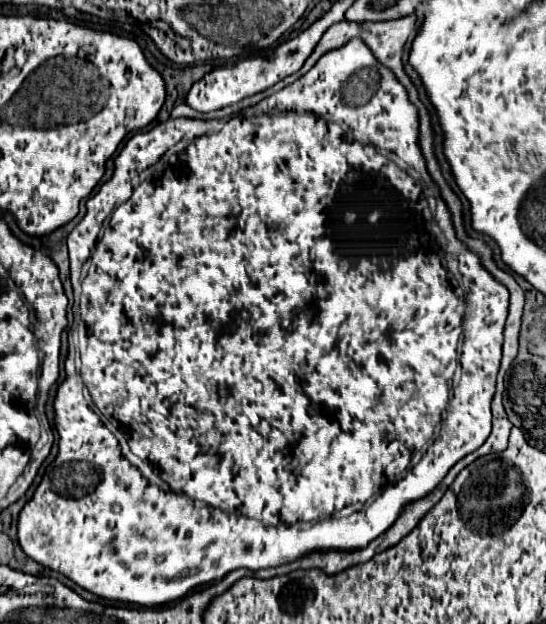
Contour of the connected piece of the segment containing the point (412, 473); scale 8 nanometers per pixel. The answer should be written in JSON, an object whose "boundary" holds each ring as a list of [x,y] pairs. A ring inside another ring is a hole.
{"boundary":[[[353,38],[353,40],[351,40],[351,42],[347,42],[347,44],[345,44],[345,46],[341,46],[341,48],[337,48],[337,50],[331,50],[331,52],[327,52],[327,54],[323,54],[323,56],[321,56],[321,58],[319,58],[319,62],[317,62],[317,64],[315,64],[315,66],[313,66],[313,68],[311,68],[311,70],[309,70],[309,72],[307,72],[307,74],[303,74],[303,76],[301,76],[301,78],[299,78],[299,80],[295,80],[295,82],[293,82],[293,84],[289,84],[289,86],[285,86],[285,88],[283,88],[283,90],[281,90],[281,92],[277,92],[277,94],[273,94],[273,96],[269,96],[269,98],[265,98],[265,100],[263,100],[263,102],[259,102],[259,104],[255,104],[255,106],[251,106],[251,108],[245,108],[245,110],[241,110],[241,112],[239,112],[239,114],[235,114],[235,116],[231,116],[231,118],[229,118],[229,120],[225,120],[225,122],[223,122],[223,126],[221,126],[221,128],[219,128],[219,130],[217,130],[217,132],[215,132],[215,120],[207,120],[207,122],[203,122],[203,120],[189,120],[189,122],[193,122],[193,124],[191,124],[191,126],[189,126],[189,128],[183,128],[183,120],[187,120],[187,118],[175,118],[175,120],[173,120],[173,118],[169,118],[169,120],[167,120],[167,122],[159,122],[159,124],[155,124],[155,126],[153,126],[153,128],[151,128],[151,130],[147,130],[147,132],[137,132],[137,134],[135,134],[135,136],[131,136],[131,138],[129,138],[129,140],[127,140],[127,144],[125,144],[125,146],[123,146],[123,150],[121,150],[121,152],[119,152],[119,156],[117,156],[117,158],[115,158],[115,162],[113,162],[113,164],[115,164],[115,168],[113,168],[113,176],[111,176],[111,178],[109,178],[109,180],[107,180],[107,182],[105,182],[105,184],[103,184],[103,186],[101,186],[101,188],[99,188],[99,192],[97,192],[97,194],[95,194],[95,196],[91,196],[91,198],[89,198],[89,199],[88,199],[88,200],[87,200],[87,212],[85,212],[85,216],[83,216],[83,222],[81,222],[81,224],[77,224],[77,226],[75,226],[75,228],[73,228],[73,230],[71,230],[71,234],[69,234],[69,236],[67,236],[67,246],[69,246],[69,261],[70,261],[70,281],[71,281],[71,284],[72,284],[72,287],[73,287],[73,293],[74,293],[74,295],[80,295],[80,292],[81,292],[81,286],[83,286],[83,292],[81,292],[81,300],[79,300],[79,306],[81,306],[81,324],[79,324],[79,354],[81,354],[81,376],[83,376],[83,382],[85,382],[85,386],[87,386],[87,388],[89,388],[89,394],[91,394],[91,398],[93,398],[93,402],[95,402],[95,405],[94,405],[94,404],[93,404],[93,402],[91,402],[91,398],[85,398],[85,396],[83,396],[83,384],[81,384],[81,382],[79,382],[79,368],[77,368],[77,366],[75,366],[75,355],[76,355],[76,354],[75,354],[75,351],[74,351],[74,348],[73,348],[73,347],[70,347],[70,348],[69,348],[69,352],[68,352],[68,355],[67,355],[67,358],[66,358],[66,360],[65,360],[65,372],[67,372],[67,378],[65,378],[65,380],[63,380],[63,382],[61,382],[61,386],[59,386],[59,390],[57,390],[57,396],[55,396],[55,404],[53,404],[53,406],[55,406],[55,426],[57,426],[57,432],[59,432],[59,436],[61,436],[61,438],[59,438],[59,454],[57,454],[57,458],[55,458],[55,462],[53,462],[53,464],[49,464],[49,468],[47,468],[47,470],[45,470],[45,476],[43,476],[43,480],[41,480],[41,484],[39,484],[39,486],[37,486],[37,490],[35,490],[35,494],[33,494],[33,498],[31,498],[31,500],[29,500],[29,502],[27,502],[27,504],[25,504],[25,508],[23,508],[23,510],[21,510],[21,514],[19,514],[19,522],[17,522],[17,540],[19,540],[19,544],[21,544],[21,548],[23,548],[23,552],[25,552],[25,554],[27,554],[27,556],[29,556],[29,558],[33,558],[33,560],[35,560],[35,562],[39,562],[39,564],[43,564],[43,566],[45,566],[45,568],[51,568],[51,570],[55,570],[55,572],[61,572],[61,574],[65,574],[65,576],[67,576],[67,578],[71,578],[71,580],[73,580],[73,582],[75,582],[75,584],[77,584],[77,586],[81,586],[81,588],[85,588],[85,590],[87,590],[87,592],[91,592],[91,594],[95,594],[95,596],[99,596],[99,598],[109,598],[109,600],[119,600],[119,602],[129,602],[129,604],[139,604],[139,606],[159,606],[159,604],[165,604],[165,602],[171,602],[171,600],[179,600],[179,598],[183,598],[183,596],[185,596],[185,594],[187,594],[187,592],[189,592],[189,590],[191,590],[191,588],[195,588],[195,586],[201,586],[201,584],[209,584],[209,582],[213,582],[213,580],[219,580],[219,578],[223,578],[223,576],[225,576],[225,574],[227,574],[227,572],[231,572],[231,570],[235,570],[235,568],[249,568],[249,570],[259,570],[259,568],[269,568],[269,566],[279,566],[279,564],[285,564],[285,562],[293,562],[293,560],[297,560],[297,558],[299,558],[299,556],[303,556],[303,554],[307,554],[307,552],[311,552],[311,550],[321,550],[321,552],[327,552],[327,550],[331,550],[331,548],[333,548],[333,550],[359,550],[359,548],[365,548],[365,546],[367,546],[367,544],[369,544],[369,542],[371,542],[371,540],[375,540],[375,538],[377,538],[377,536],[379,536],[379,534],[383,534],[383,532],[385,532],[385,530],[389,530],[389,526],[391,526],[391,524],[393,524],[393,522],[395,522],[395,520],[397,520],[397,516],[399,516],[399,512],[401,512],[401,508],[403,508],[403,506],[405,506],[405,504],[409,504],[409,502],[411,502],[411,500],[417,500],[417,498],[423,498],[423,496],[427,496],[427,494],[429,494],[429,492],[431,492],[431,490],[433,490],[433,488],[435,488],[435,486],[437,486],[437,484],[439,484],[439,482],[441,482],[441,480],[443,480],[443,476],[445,476],[445,474],[447,474],[447,470],[449,470],[449,468],[451,468],[451,466],[453,466],[453,464],[455,464],[455,462],[457,462],[457,460],[461,460],[461,458],[463,458],[463,456],[467,456],[467,454],[469,454],[469,452],[473,452],[473,450],[477,450],[477,448],[479,448],[479,446],[481,446],[481,444],[483,444],[483,442],[485,442],[485,440],[487,440],[487,436],[489,436],[489,434],[491,434],[491,398],[493,398],[493,394],[495,394],[495,378],[497,378],[497,372],[499,372],[499,360],[501,360],[501,344],[503,344],[503,326],[505,326],[505,318],[507,318],[507,306],[509,306],[509,292],[507,292],[507,288],[505,288],[505,286],[503,286],[503,284],[499,284],[499,282],[497,282],[497,280],[495,280],[495,278],[493,278],[493,276],[491,276],[491,274],[489,274],[489,272],[487,272],[487,270],[483,270],[483,266],[481,266],[481,262],[479,262],[479,256],[477,256],[477,254],[473,254],[473,252],[469,252],[469,250],[467,250],[467,248],[465,248],[465,246],[463,246],[463,244],[461,244],[461,242],[459,242],[459,240],[457,240],[457,238],[455,238],[455,230],[453,230],[453,224],[451,224],[451,216],[449,216],[449,210],[447,210],[447,206],[445,206],[445,202],[439,202],[439,206],[437,206],[437,210],[435,210],[435,222],[437,222],[437,226],[439,226],[439,228],[441,228],[441,232],[443,232],[443,236],[445,236],[445,240],[447,240],[447,244],[446,244],[446,245],[445,245],[445,247],[444,247],[444,248],[443,248],[443,250],[444,250],[444,252],[446,252],[446,253],[447,253],[447,254],[451,254],[451,256],[455,256],[455,258],[457,258],[457,262],[459,262],[459,272],[461,272],[461,286],[463,286],[463,288],[465,288],[465,292],[467,292],[467,296],[465,296],[465,298],[467,298],[467,314],[465,314],[465,316],[463,316],[463,312],[465,312],[465,300],[463,300],[463,298],[461,298],[461,296],[457,296],[457,294],[455,294],[455,292],[453,292],[453,288],[451,288],[451,286],[449,286],[449,282],[447,282],[447,270],[445,270],[445,264],[443,264],[443,260],[441,260],[441,256],[439,256],[439,254],[437,254],[437,246],[435,246],[435,238],[433,238],[433,236],[431,236],[431,234],[429,234],[429,232],[427,232],[427,226],[425,226],[425,208],[427,208],[427,206],[419,206],[419,204],[417,204],[417,202],[415,202],[415,204],[409,204],[409,200],[405,200],[405,198],[403,198],[403,196],[391,196],[391,192],[393,192],[393,190],[391,190],[391,188],[389,188],[389,186],[387,186],[387,184],[383,184],[383,180],[385,180],[385,178],[381,178],[381,174],[379,174],[379,168],[381,168],[381,164],[383,164],[383,162],[381,162],[381,152],[379,152],[379,150],[391,150],[391,152],[395,152],[395,154],[397,154],[397,156],[399,156],[399,158],[401,158],[401,160],[403,160],[403,162],[407,162],[407,164],[415,164],[415,168],[417,168],[417,170],[425,170],[425,160],[423,160],[423,156],[421,156],[421,152],[419,152],[419,146],[417,146],[417,126],[419,126],[419,122],[417,122],[417,108],[415,108],[415,106],[413,106],[413,104],[411,104],[411,102],[409,102],[409,98],[407,98],[407,92],[405,92],[405,88],[403,88],[403,86],[401,86],[401,84],[399,84],[399,82],[397,82],[397,78],[395,78],[395,76],[393,76],[393,74],[391,74],[391,70],[389,70],[389,68],[385,68],[385,66],[381,66],[381,64],[379,64],[379,62],[377,62],[377,60],[375,60],[375,56],[373,56],[373,54],[371,54],[371,50],[369,50],[369,48],[367,48],[367,46],[365,46],[365,44],[363,44],[363,42],[361,42],[361,40],[359,40],[359,38]],[[321,106],[327,106],[327,110],[325,110],[325,112],[321,112]],[[89,258],[91,258],[91,266],[89,266],[89,270],[87,270],[87,276],[85,276],[85,278],[83,278],[83,282],[81,282],[81,266],[83,266],[83,264],[85,264],[85,262],[87,262],[87,260],[89,260]],[[461,318],[463,318],[463,346],[461,346],[461,350],[459,350],[459,364],[461,364],[461,370],[463,370],[463,374],[461,374],[461,380],[459,380],[459,384],[457,384],[457,386],[455,386],[455,390],[453,390],[453,398],[451,398],[451,402],[449,402],[449,392],[451,392],[451,388],[453,388],[453,382],[451,382],[451,378],[453,378],[453,372],[455,372],[455,368],[457,368],[457,344],[459,344],[459,340],[461,340]],[[445,406],[447,406],[447,418],[445,418],[445,420],[443,420],[443,424],[441,424],[441,430],[439,430],[439,436],[437,436],[437,438],[435,438],[435,440],[434,440],[434,442],[433,442],[433,444],[432,444],[432,445],[430,445],[430,446],[429,446],[429,447],[428,447],[428,448],[427,448],[427,450],[426,450],[426,452],[425,452],[425,453],[424,453],[424,454],[423,454],[423,456],[421,456],[421,460],[420,460],[420,461],[419,461],[419,462],[417,462],[417,464],[415,464],[415,466],[413,466],[413,470],[407,470],[407,468],[409,468],[409,464],[411,464],[411,456],[415,456],[415,454],[417,454],[417,452],[421,452],[421,450],[423,450],[423,446],[425,446],[425,444],[427,444],[427,442],[429,442],[429,438],[433,438],[433,432],[435,432],[435,426],[437,426],[437,424],[439,424],[439,420],[441,420],[441,412],[443,412],[443,410],[445,410]],[[110,422],[119,422],[119,429],[118,429],[118,428],[115,428],[115,427],[113,427],[113,426],[112,426],[112,424],[111,424],[111,423],[110,423]],[[399,470],[407,470],[407,474],[405,474],[405,476],[403,476],[403,478],[401,478],[401,480],[399,480],[399,482],[393,482],[393,484],[391,484],[391,482],[385,482],[385,478],[387,478],[387,476],[389,476],[389,478],[391,478],[391,476],[393,476],[393,474],[395,474],[395,472],[399,472]],[[371,498],[373,498],[373,502],[371,502],[371,506],[367,506],[367,508],[365,508],[365,502],[367,502],[367,500],[371,500]]]}

